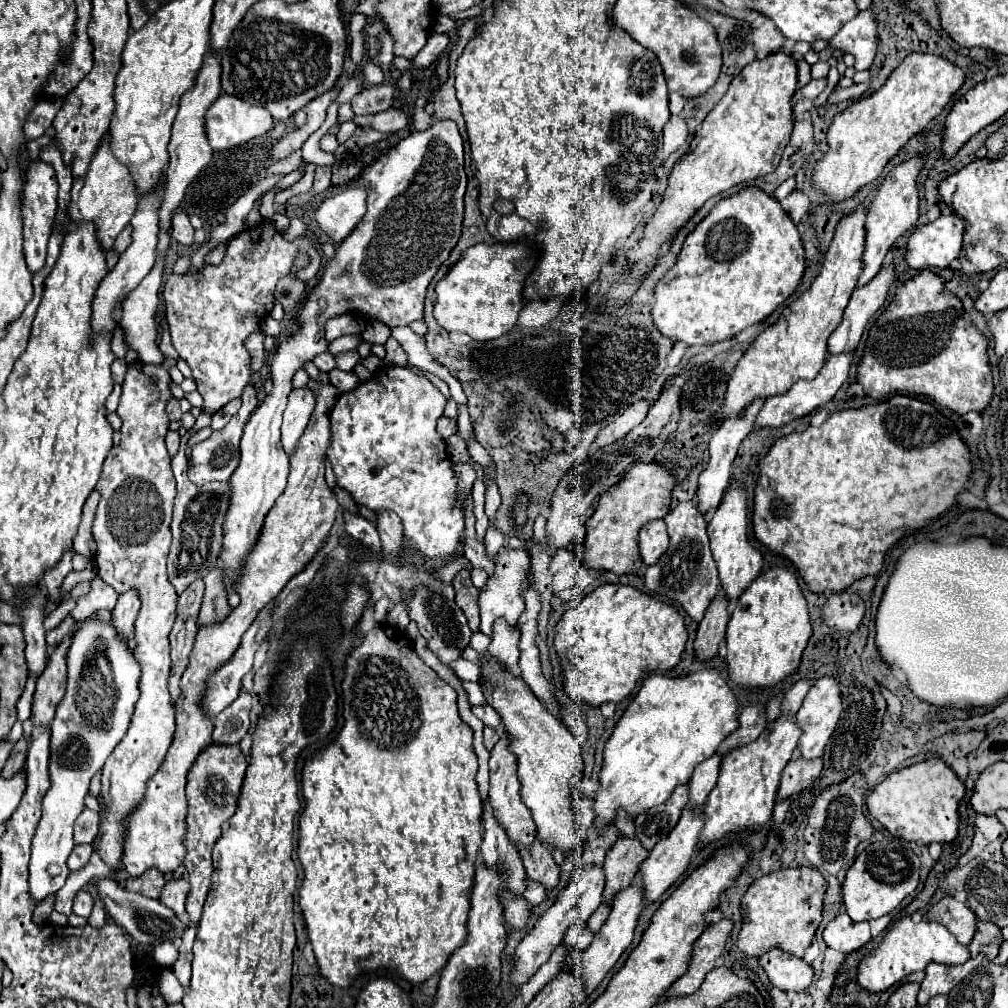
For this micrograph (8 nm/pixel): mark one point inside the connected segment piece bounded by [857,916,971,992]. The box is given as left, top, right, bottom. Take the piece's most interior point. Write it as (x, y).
(908, 947)

